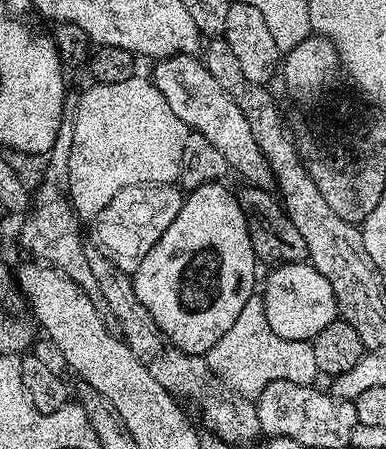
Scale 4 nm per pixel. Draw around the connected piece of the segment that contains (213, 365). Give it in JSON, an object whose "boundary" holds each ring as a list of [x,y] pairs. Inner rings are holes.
{"boundary":[[[259,296],[245,300],[245,308],[241,308],[237,320],[233,320],[233,328],[229,328],[229,332],[207,350],[205,357],[211,371],[225,385],[244,396],[257,396],[277,380],[309,386],[320,377],[310,342],[277,336],[277,332],[269,328],[269,320],[265,320],[265,304]]]}

